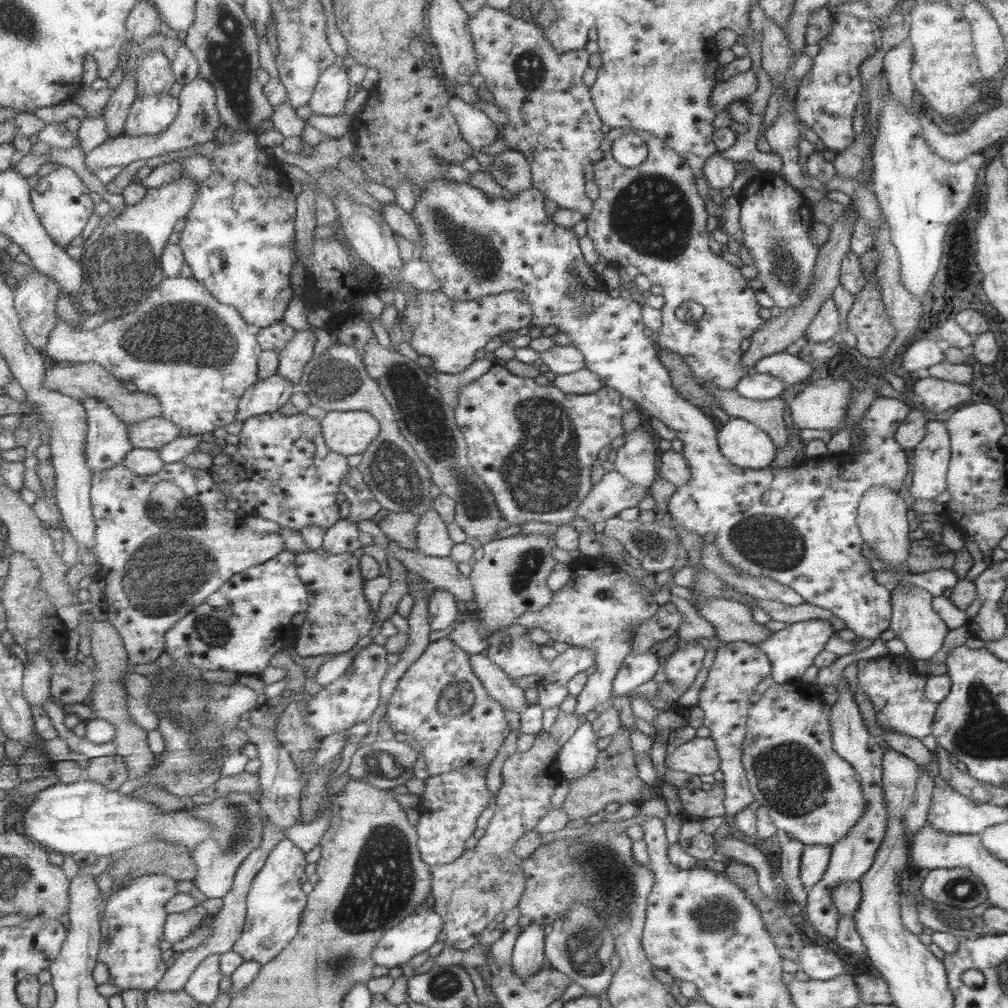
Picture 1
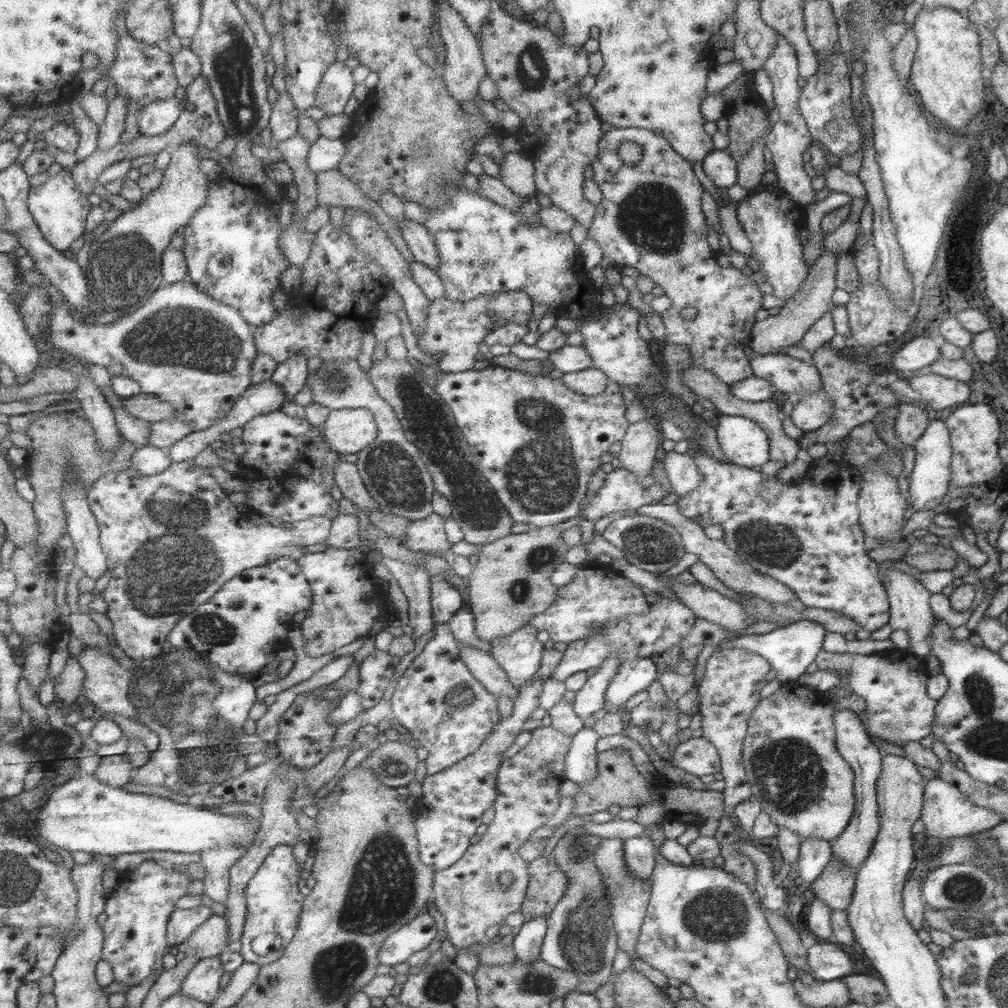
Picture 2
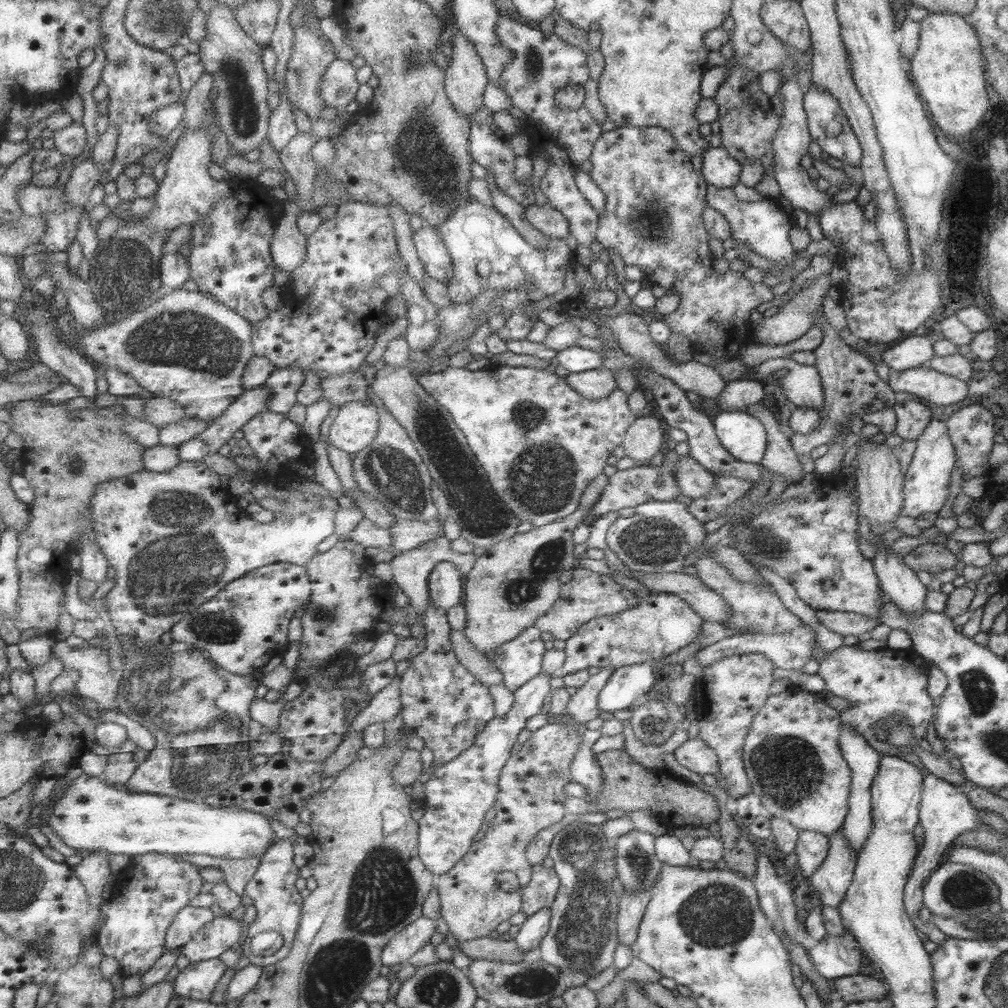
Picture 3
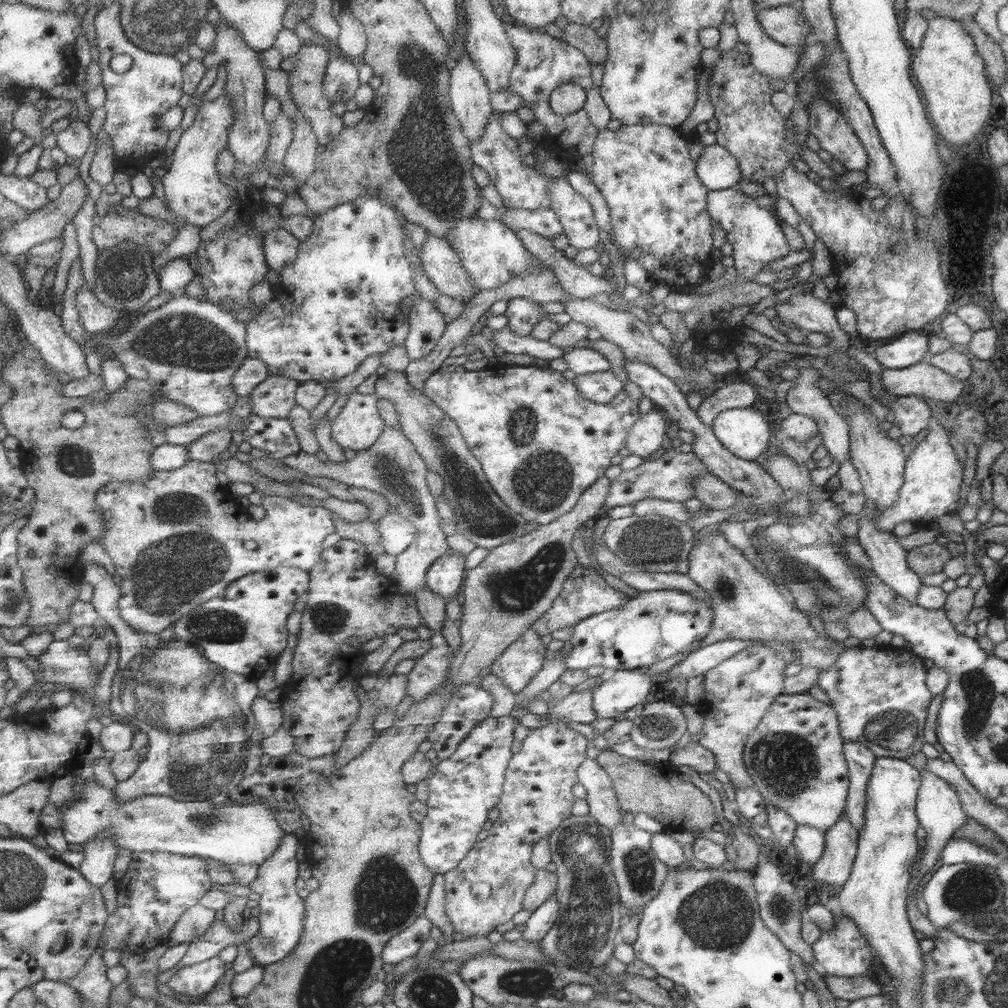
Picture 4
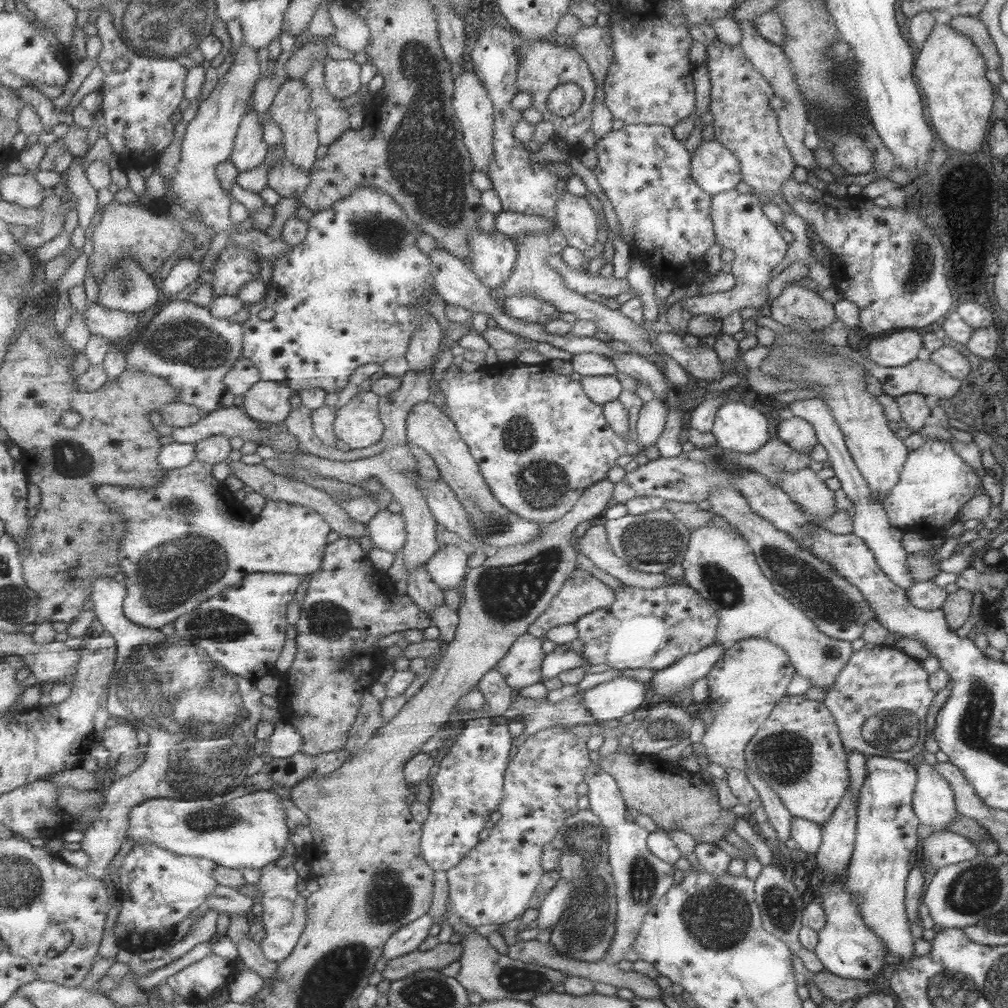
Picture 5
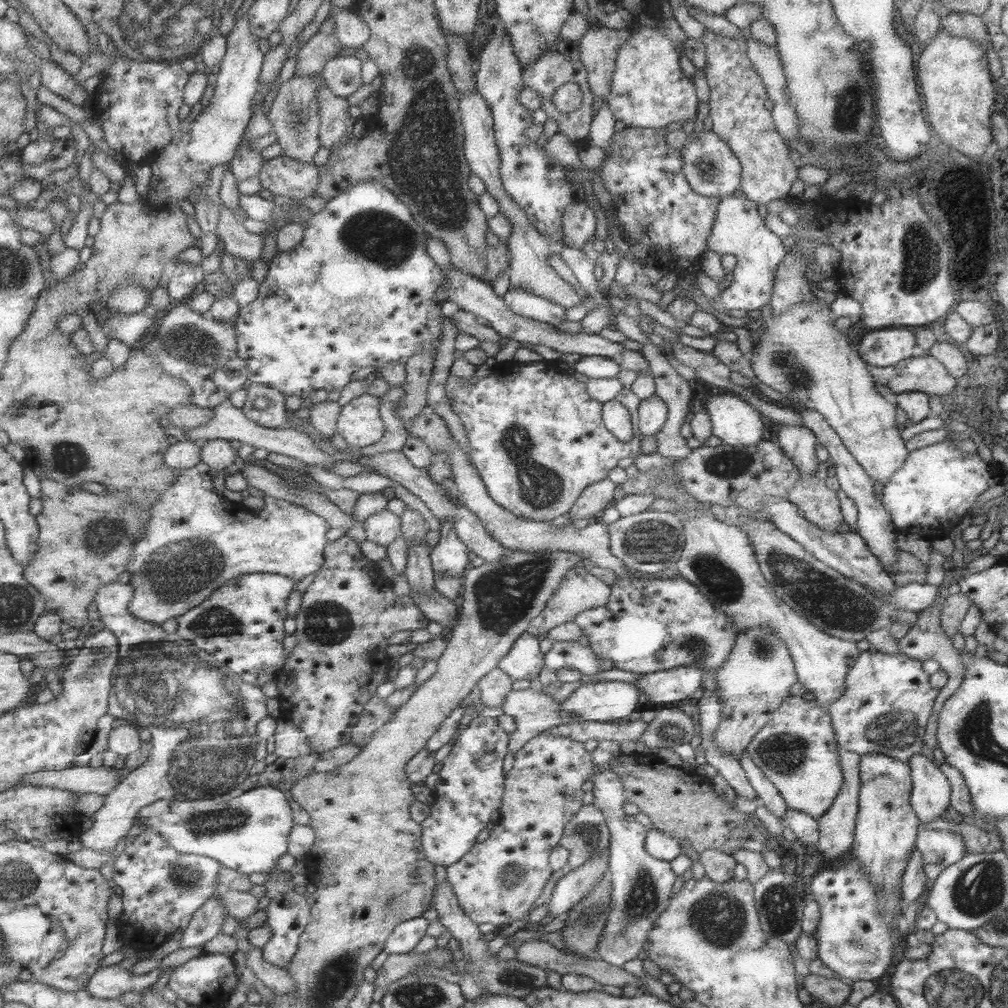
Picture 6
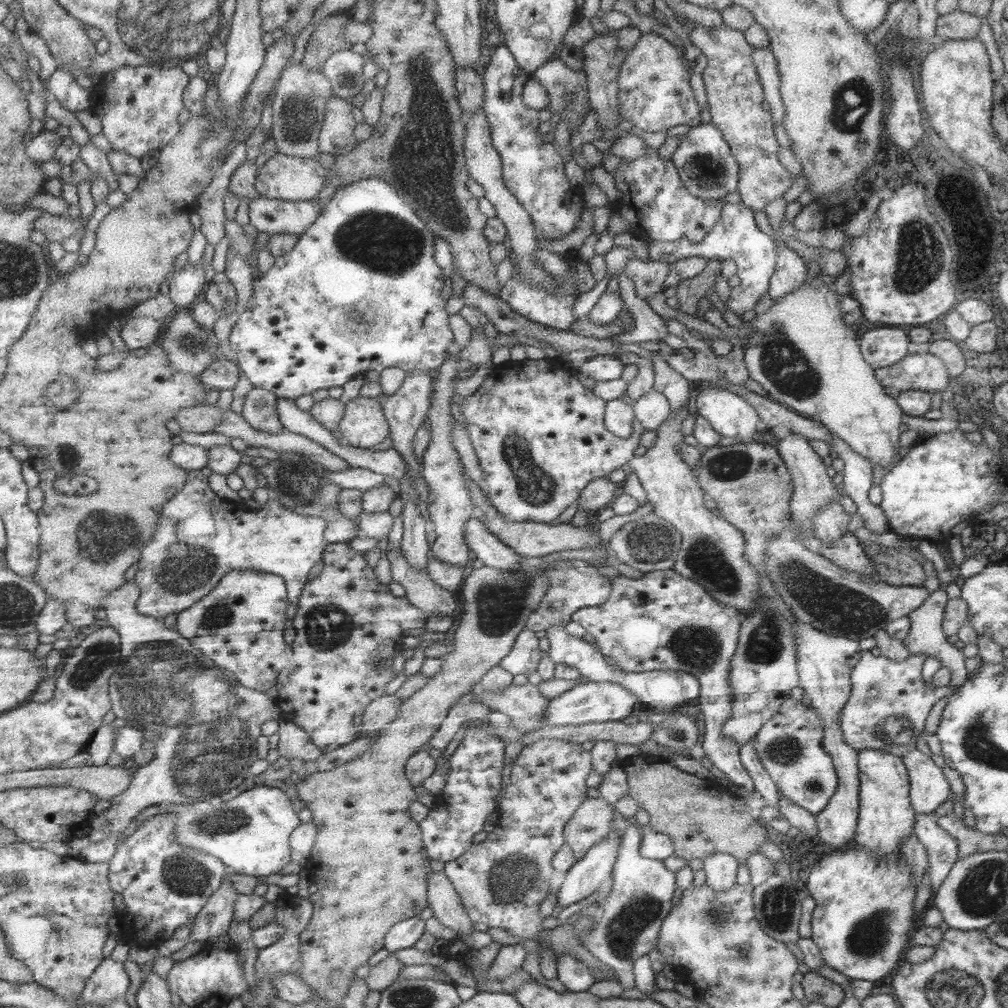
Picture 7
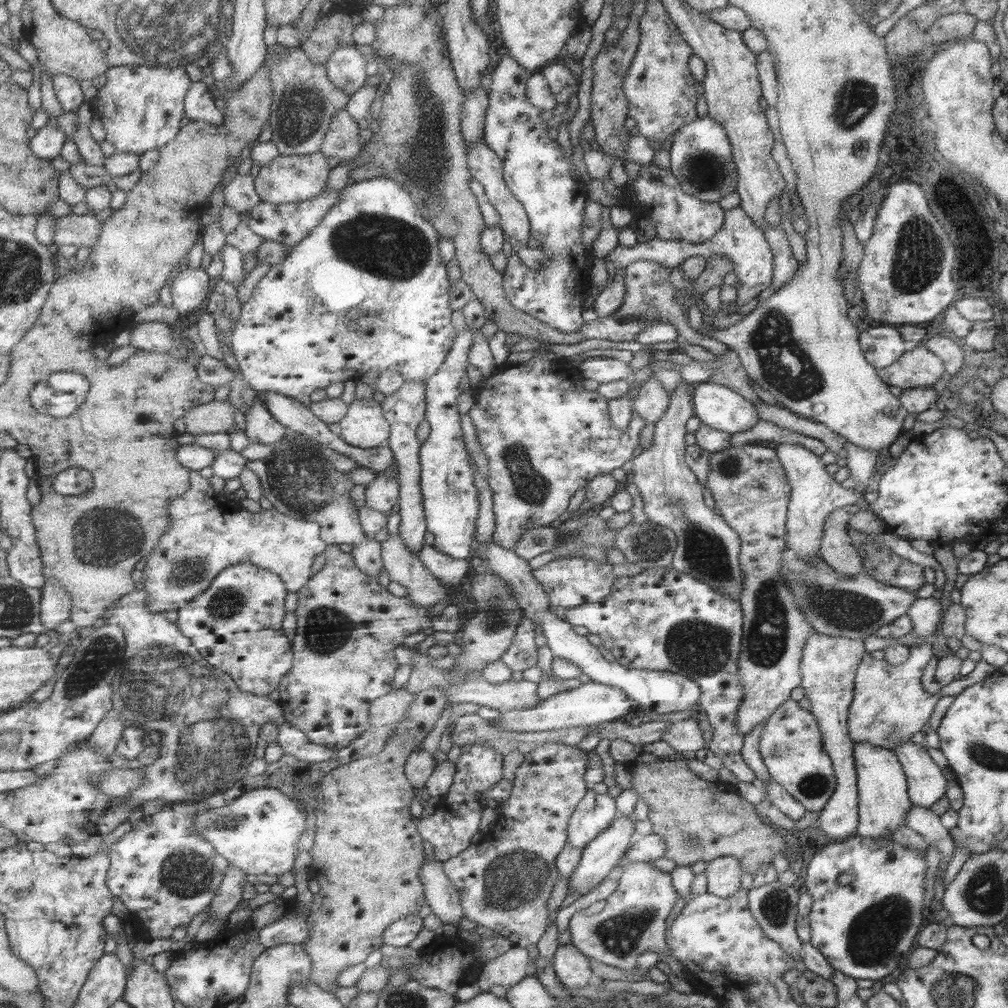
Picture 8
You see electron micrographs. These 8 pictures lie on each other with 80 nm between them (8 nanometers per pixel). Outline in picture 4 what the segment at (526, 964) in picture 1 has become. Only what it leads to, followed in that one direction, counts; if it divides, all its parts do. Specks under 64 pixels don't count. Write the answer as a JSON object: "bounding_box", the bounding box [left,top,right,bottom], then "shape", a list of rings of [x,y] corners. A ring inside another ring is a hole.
{"bounding_box":[522,896,561,942],"shape":[[[551,896],[551,900],[543,903],[527,921],[527,924],[522,927],[523,939],[529,942],[537,942],[543,940],[546,934],[554,927],[557,922],[558,912],[561,910],[559,896]]]}

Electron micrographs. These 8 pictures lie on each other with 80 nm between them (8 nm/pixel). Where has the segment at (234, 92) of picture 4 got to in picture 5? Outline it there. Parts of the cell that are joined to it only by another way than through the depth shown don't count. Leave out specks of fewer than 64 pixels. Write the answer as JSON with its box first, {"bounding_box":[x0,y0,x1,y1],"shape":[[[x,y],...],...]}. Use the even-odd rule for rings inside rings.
{"bounding_box":[231,106,269,174],"shape":[[[250,106],[248,115],[241,123],[231,159],[242,174],[259,168],[266,161],[267,150],[269,145],[263,141],[261,122],[255,108]]]}

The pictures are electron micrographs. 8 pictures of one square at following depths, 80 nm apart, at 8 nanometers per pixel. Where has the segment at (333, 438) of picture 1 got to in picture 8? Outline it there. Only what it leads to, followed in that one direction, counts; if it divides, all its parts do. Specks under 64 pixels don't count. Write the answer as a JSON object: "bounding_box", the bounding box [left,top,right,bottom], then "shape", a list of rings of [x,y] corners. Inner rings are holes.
{"bounding_box":[340,397,392,448],"shape":[[[378,397],[356,399],[341,420],[340,428],[340,434],[349,444],[361,448],[381,447],[389,443],[392,435],[392,425],[387,421],[382,400]]]}

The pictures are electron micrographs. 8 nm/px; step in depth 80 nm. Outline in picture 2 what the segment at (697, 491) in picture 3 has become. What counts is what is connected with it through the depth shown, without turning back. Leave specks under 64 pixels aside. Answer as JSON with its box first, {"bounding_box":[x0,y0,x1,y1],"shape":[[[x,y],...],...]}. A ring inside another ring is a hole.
{"bounding_box":[661,451,702,496],"shape":[[[667,451],[661,461],[672,488],[672,496],[689,494],[702,483],[702,472],[697,468],[695,461],[687,452]]]}

